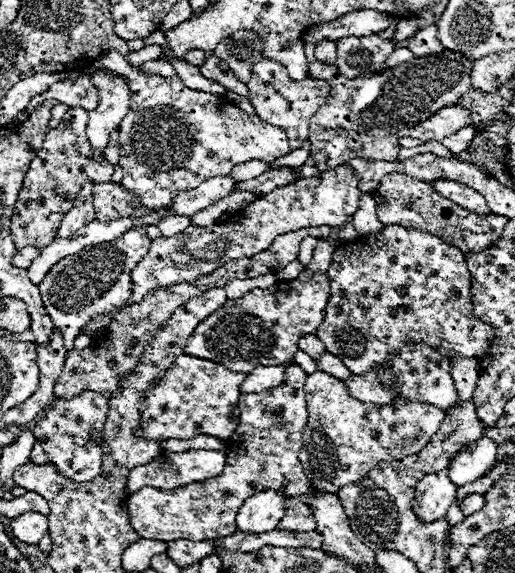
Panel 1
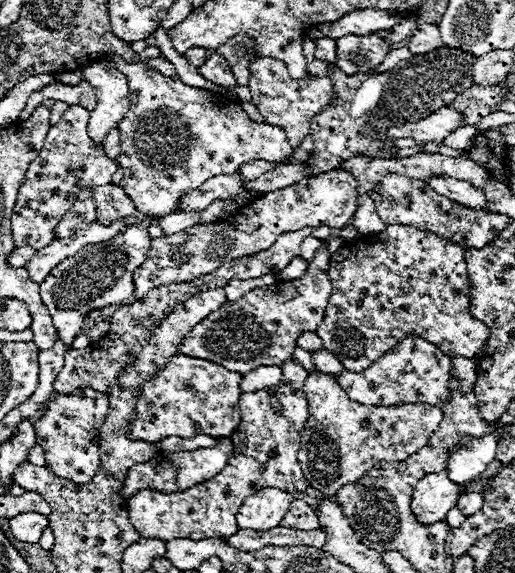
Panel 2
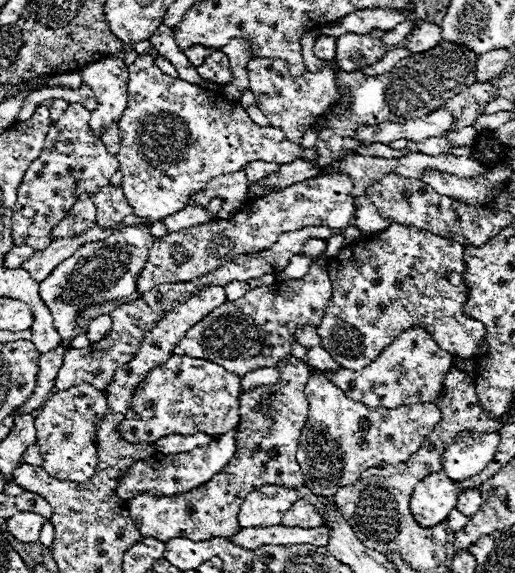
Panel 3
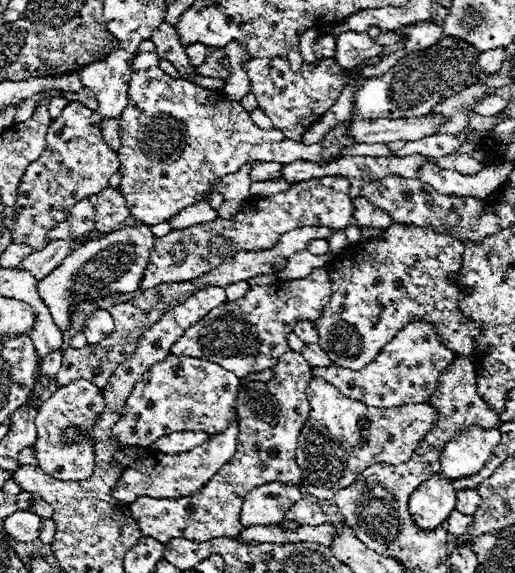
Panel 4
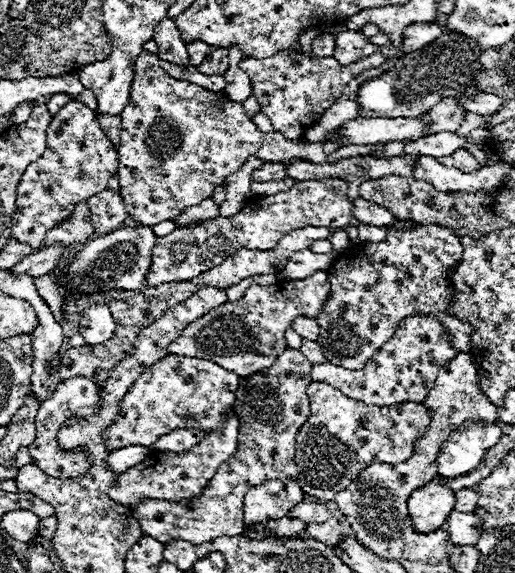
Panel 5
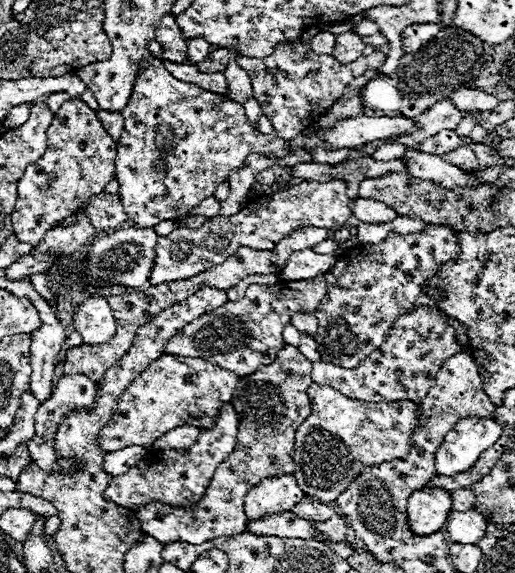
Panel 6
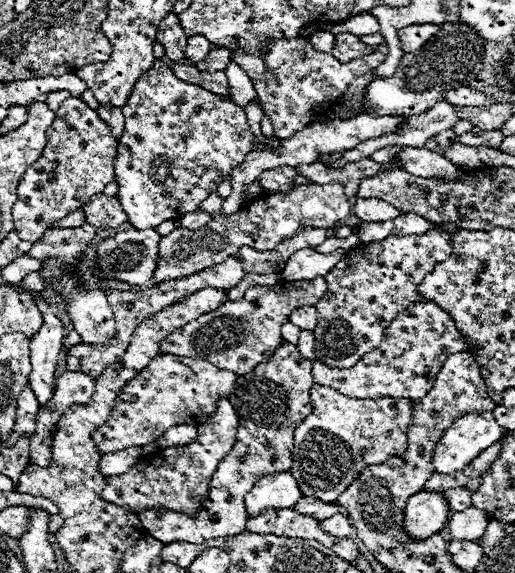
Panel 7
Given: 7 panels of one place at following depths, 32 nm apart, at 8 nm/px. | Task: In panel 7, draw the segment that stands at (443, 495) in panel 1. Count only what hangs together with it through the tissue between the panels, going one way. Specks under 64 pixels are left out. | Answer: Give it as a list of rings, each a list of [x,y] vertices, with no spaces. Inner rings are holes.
[[[418,492],[410,496],[404,508],[404,532],[414,540],[438,534],[448,522],[448,504],[440,492]]]

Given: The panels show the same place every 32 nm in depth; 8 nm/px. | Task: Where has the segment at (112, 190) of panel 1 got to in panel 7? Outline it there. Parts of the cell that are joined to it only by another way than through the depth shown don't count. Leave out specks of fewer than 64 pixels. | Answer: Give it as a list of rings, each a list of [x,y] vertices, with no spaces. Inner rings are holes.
[[[96,194],[84,206],[84,212],[86,212],[86,220],[98,228],[116,228],[128,220],[116,196],[110,198],[104,194]]]

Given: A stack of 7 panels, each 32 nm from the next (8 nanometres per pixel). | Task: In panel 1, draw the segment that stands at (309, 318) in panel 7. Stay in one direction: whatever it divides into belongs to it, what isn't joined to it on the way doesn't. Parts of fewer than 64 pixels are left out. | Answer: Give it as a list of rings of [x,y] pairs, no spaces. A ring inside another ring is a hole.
[[[302,336],[302,340],[298,340],[298,348],[304,350],[306,354],[310,354],[312,358],[320,356],[326,350],[322,340],[318,340],[318,336]]]

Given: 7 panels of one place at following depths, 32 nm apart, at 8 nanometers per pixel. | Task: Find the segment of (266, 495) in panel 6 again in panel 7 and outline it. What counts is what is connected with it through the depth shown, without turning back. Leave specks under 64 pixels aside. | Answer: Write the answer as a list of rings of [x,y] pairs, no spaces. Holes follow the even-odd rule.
[[[274,472],[256,480],[254,488],[246,494],[248,516],[256,516],[266,508],[290,508],[302,498],[290,472]]]

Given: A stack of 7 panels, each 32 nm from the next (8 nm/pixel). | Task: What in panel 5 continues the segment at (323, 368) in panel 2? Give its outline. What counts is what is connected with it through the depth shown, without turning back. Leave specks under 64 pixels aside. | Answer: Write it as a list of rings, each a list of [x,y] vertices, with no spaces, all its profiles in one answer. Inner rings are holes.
[[[302,340],[300,352],[302,352],[302,354],[306,356],[306,360],[310,360],[312,364],[322,364],[322,362],[326,362],[324,354],[320,352],[320,346],[318,346],[316,342],[312,342],[312,340]]]

